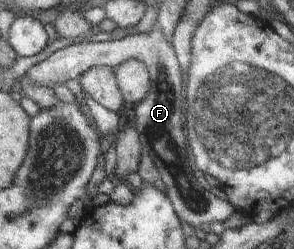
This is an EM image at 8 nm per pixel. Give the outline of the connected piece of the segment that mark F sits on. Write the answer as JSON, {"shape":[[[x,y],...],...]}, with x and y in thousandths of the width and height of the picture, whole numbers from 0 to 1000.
{"shape":[[[527,92],[497,133],[456,133],[405,161],[354,169],[279,169],[194,201],[156,241],[102,269],[88,289],[99,329],[133,329],[177,361],[187,337],[218,337],[238,317],[269,313],[303,273],[330,265],[401,265],[442,237],[463,237],[497,257],[510,285],[514,361],[456,434],[459,470],[449,478],[456,514],[473,538],[480,602],[503,610],[531,675],[541,683],[548,727],[565,743],[561,783],[592,819],[599,867],[619,892],[680,916],[680,900],[762,892],[796,859],[799,835],[714,767],[697,763],[660,711],[646,679],[643,635],[633,618],[633,538],[619,522],[619,470],[633,446],[633,378],[619,365],[616,273],[588,189],[588,169],[554,133],[548,104]]]}

